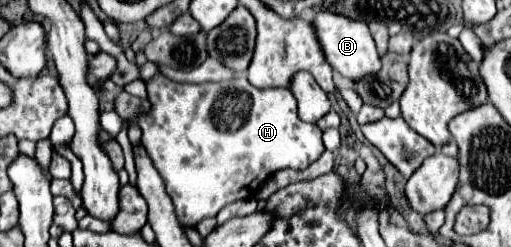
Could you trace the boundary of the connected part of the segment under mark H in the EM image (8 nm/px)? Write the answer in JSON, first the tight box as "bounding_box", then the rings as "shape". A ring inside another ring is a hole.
{"bounding_box":[101,74,325,228],"shape":[[[159,74],[159,76],[151,78],[151,80],[147,80],[147,98],[149,98],[149,102],[151,102],[151,110],[149,110],[149,112],[139,114],[139,118],[135,118],[135,120],[123,120],[123,118],[121,118],[119,114],[115,114],[115,112],[101,112],[101,126],[103,126],[111,136],[117,136],[119,130],[121,130],[125,124],[131,124],[131,122],[139,124],[139,128],[141,128],[141,132],[143,132],[141,144],[143,144],[143,148],[147,150],[149,158],[153,160],[153,166],[157,168],[157,172],[161,174],[161,178],[163,178],[163,182],[165,182],[165,190],[167,190],[167,194],[169,194],[171,200],[173,200],[175,214],[177,214],[177,218],[179,218],[181,224],[191,226],[191,228],[193,228],[199,220],[209,218],[209,216],[215,216],[225,204],[231,204],[231,202],[235,202],[235,200],[239,200],[239,198],[253,198],[253,196],[257,196],[259,188],[263,186],[263,182],[265,182],[273,172],[283,170],[283,168],[303,170],[303,168],[307,168],[311,162],[315,162],[315,160],[323,154],[323,150],[325,150],[325,148],[323,148],[323,142],[321,142],[321,130],[317,128],[317,124],[303,122],[303,120],[299,118],[299,114],[297,114],[297,100],[295,100],[295,96],[293,96],[287,88],[263,88],[263,90],[259,90],[259,88],[251,86],[247,78],[237,76],[237,78],[233,78],[231,82],[223,84],[223,94],[221,94],[221,84],[219,84],[219,82],[207,82],[207,84],[179,84],[179,82],[173,82],[173,80],[169,80],[169,78],[165,78],[165,76]]]}

